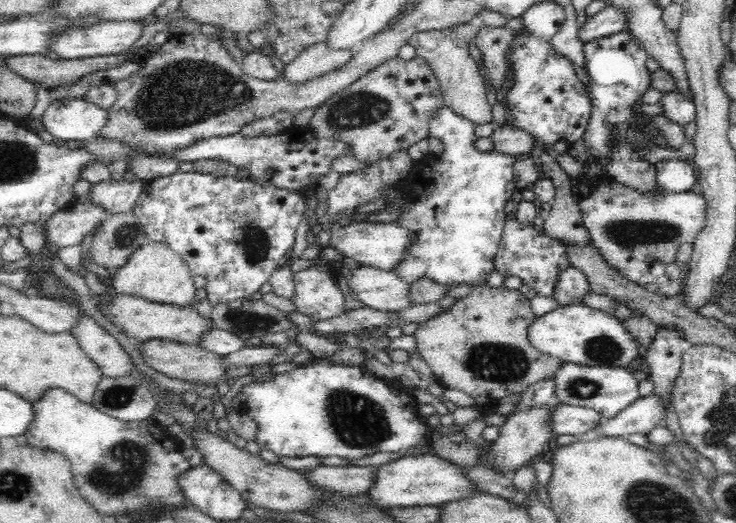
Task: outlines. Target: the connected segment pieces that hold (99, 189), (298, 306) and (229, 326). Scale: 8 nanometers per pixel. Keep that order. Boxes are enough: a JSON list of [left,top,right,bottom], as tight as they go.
[[88,178,145,215],[289,268,343,324],[212,297,294,341]]

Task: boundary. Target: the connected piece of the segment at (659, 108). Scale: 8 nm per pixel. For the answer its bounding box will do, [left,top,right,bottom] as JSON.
[654,92,695,127]

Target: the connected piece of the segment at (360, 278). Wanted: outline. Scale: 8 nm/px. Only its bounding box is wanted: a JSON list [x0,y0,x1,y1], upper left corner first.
[348,265,412,312]

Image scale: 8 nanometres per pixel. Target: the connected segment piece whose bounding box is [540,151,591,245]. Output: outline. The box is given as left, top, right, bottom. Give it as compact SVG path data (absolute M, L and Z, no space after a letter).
M545 151L540 154L540 164L542 176L550 177L556 186L551 211L544 217L542 234L568 243L591 245L589 234L581 223L576 196L572 194L572 178Z

